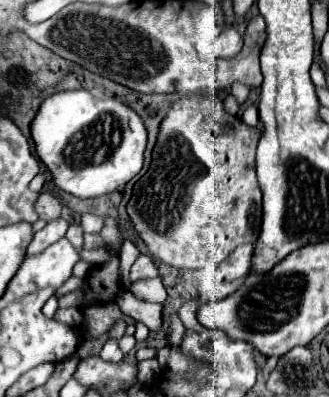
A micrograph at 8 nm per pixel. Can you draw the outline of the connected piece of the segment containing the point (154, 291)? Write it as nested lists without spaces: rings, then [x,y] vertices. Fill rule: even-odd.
[[[160,278],[134,282],[134,284],[130,286],[130,292],[132,292],[136,298],[146,300],[146,302],[158,302],[158,304],[162,304],[162,302],[166,300],[166,290],[164,290]]]

